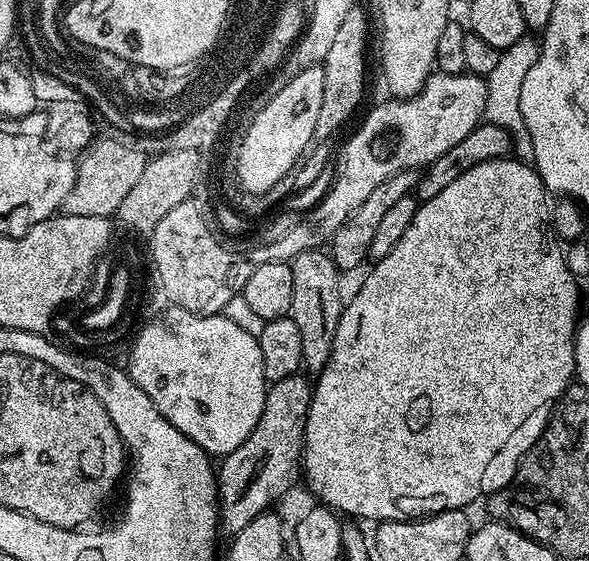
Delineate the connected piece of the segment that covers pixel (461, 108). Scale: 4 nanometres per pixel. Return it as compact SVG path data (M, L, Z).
M433 71L417 96L388 98L385 104L372 108L360 129L340 152L335 180L314 208L316 232L327 237L366 202L373 190L394 174L423 170L433 164L450 146L458 146L484 120L487 79L471 74L446 74Z

